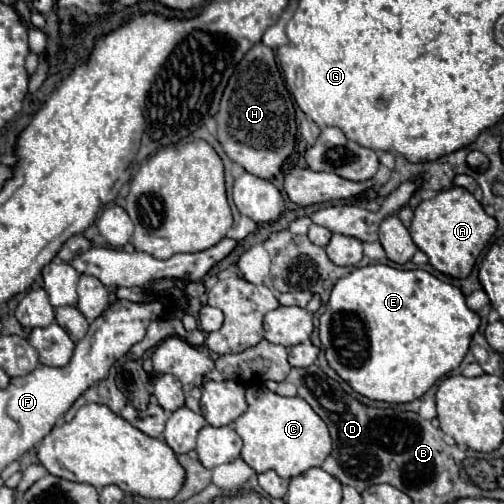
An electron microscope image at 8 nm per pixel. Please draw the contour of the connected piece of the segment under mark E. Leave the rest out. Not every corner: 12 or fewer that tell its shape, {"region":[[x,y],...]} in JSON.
{"region":[[386,264],[334,284],[328,366],[370,400],[420,398],[480,316]]}

